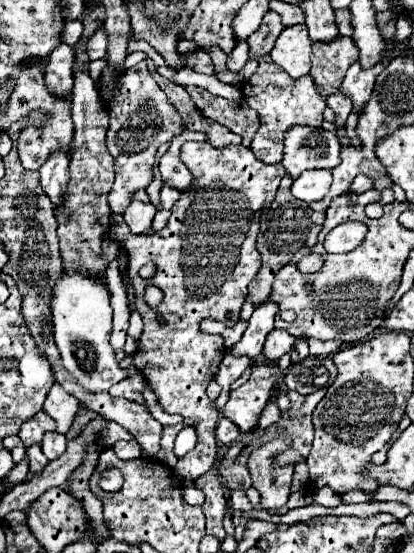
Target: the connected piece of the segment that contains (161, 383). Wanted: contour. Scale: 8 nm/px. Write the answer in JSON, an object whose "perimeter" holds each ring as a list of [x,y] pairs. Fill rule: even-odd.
{"perimeter":[[[186,142],[182,146],[180,158],[188,166],[188,170],[192,172],[192,184],[190,184],[190,190],[182,192],[180,200],[174,204],[172,216],[170,216],[164,230],[152,232],[148,236],[134,236],[126,228],[124,218],[116,212],[112,212],[110,226],[112,226],[118,242],[128,252],[128,272],[130,272],[130,278],[132,278],[132,284],[136,290],[138,312],[144,320],[144,332],[138,340],[138,352],[134,354],[134,364],[150,382],[164,412],[192,416],[198,422],[198,428],[196,428],[198,442],[192,448],[192,452],[188,452],[178,460],[174,472],[178,479],[194,482],[196,478],[200,478],[202,474],[206,474],[214,466],[216,456],[218,456],[214,428],[216,428],[220,414],[214,408],[214,402],[208,400],[206,386],[210,380],[214,380],[218,366],[224,358],[224,338],[202,334],[200,322],[204,318],[214,318],[214,320],[224,322],[228,328],[236,324],[236,320],[240,316],[240,308],[246,302],[248,284],[254,280],[254,276],[260,270],[260,254],[256,250],[258,220],[260,220],[258,214],[262,208],[268,208],[272,204],[272,200],[276,198],[278,184],[280,184],[282,176],[286,174],[286,170],[282,164],[274,164],[274,166],[264,164],[246,146],[214,148],[208,142]],[[150,260],[158,266],[158,272],[154,278],[144,280],[138,276],[138,270],[140,270],[140,266],[144,266]],[[148,286],[156,286],[164,292],[164,298],[158,304],[158,308],[150,308],[144,300],[144,290]],[[158,318],[164,318],[166,324],[160,326]]]}

